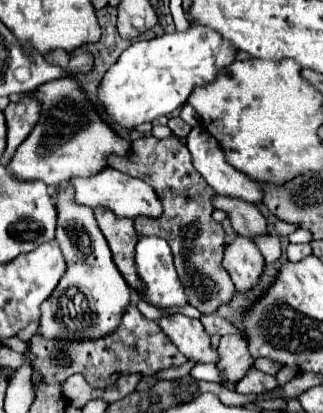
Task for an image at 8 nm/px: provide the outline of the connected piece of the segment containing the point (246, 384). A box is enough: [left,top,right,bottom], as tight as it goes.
[235,368,277,394]

